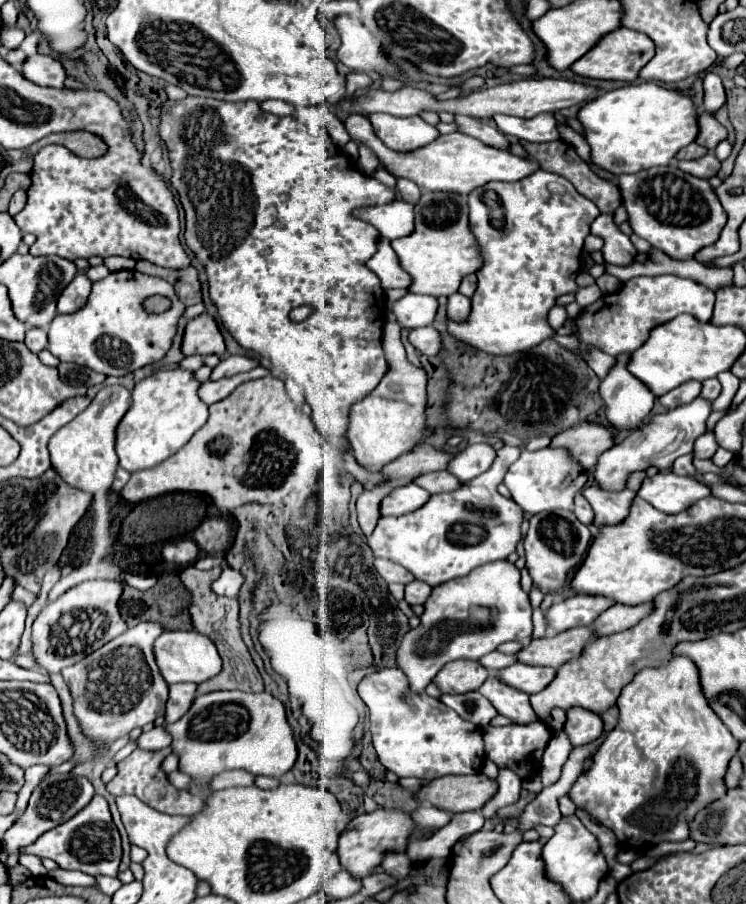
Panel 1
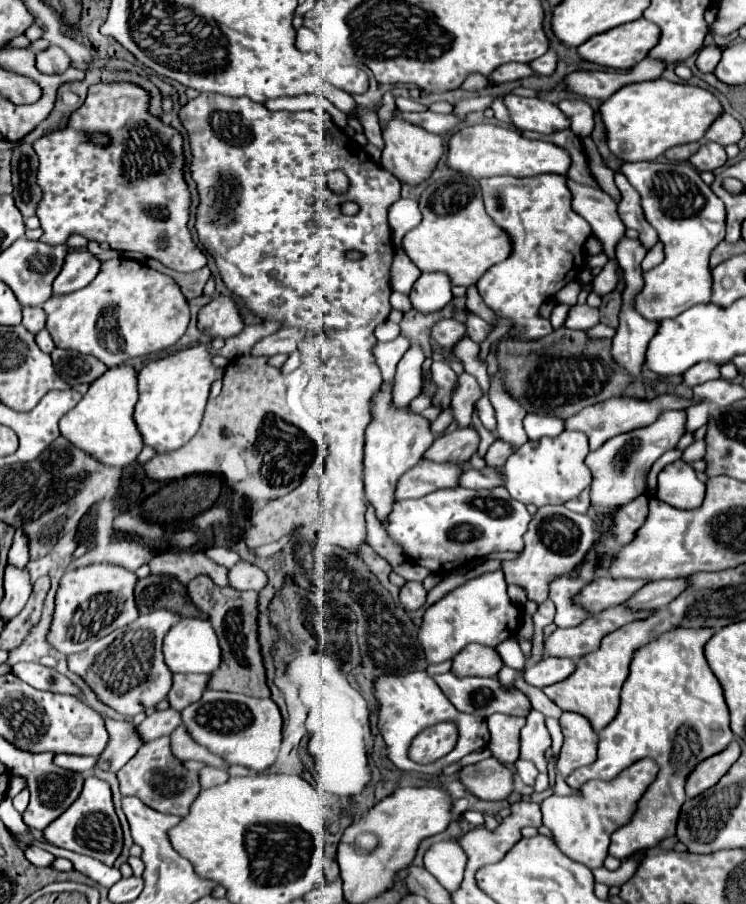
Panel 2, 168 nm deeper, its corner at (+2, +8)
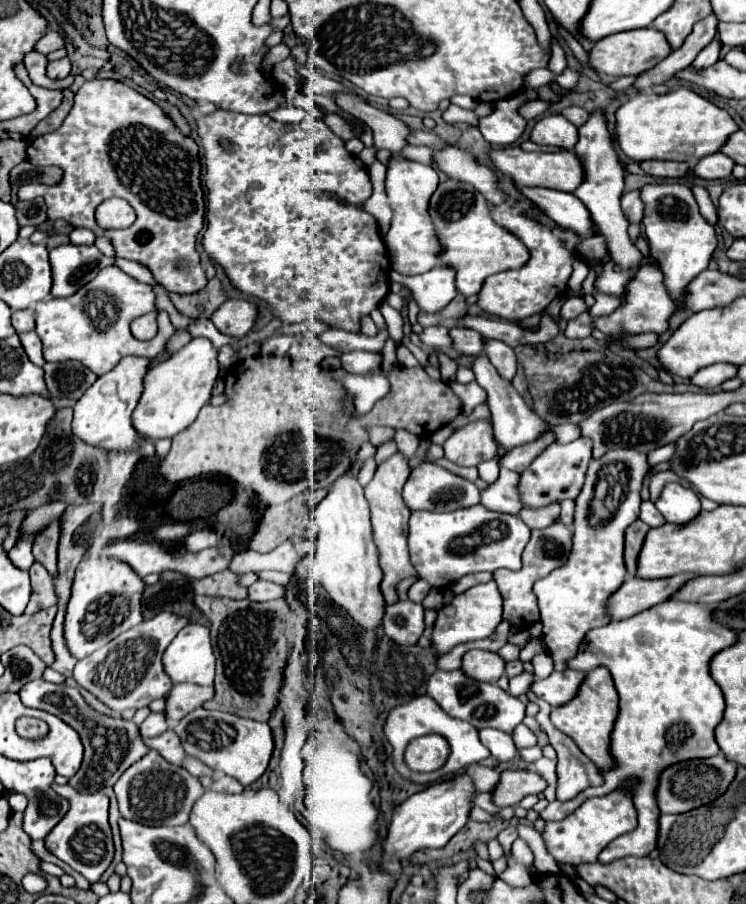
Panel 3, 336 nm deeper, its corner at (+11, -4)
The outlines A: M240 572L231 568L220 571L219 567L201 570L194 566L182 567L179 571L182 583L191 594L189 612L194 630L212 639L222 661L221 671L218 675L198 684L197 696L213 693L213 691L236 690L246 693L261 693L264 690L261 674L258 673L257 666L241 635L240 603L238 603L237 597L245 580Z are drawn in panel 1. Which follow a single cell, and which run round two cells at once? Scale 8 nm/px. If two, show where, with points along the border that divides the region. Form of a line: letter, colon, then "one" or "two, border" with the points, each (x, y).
A: two, border (220, 571), (210, 587), (219, 595), (236, 598)

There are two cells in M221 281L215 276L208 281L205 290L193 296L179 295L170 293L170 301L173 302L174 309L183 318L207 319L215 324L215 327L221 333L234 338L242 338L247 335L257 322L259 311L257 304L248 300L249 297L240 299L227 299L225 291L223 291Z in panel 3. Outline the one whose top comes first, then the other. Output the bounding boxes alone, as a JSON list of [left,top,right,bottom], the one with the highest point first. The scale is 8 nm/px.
[[170,276,228,320],[210,298,259,338]]

